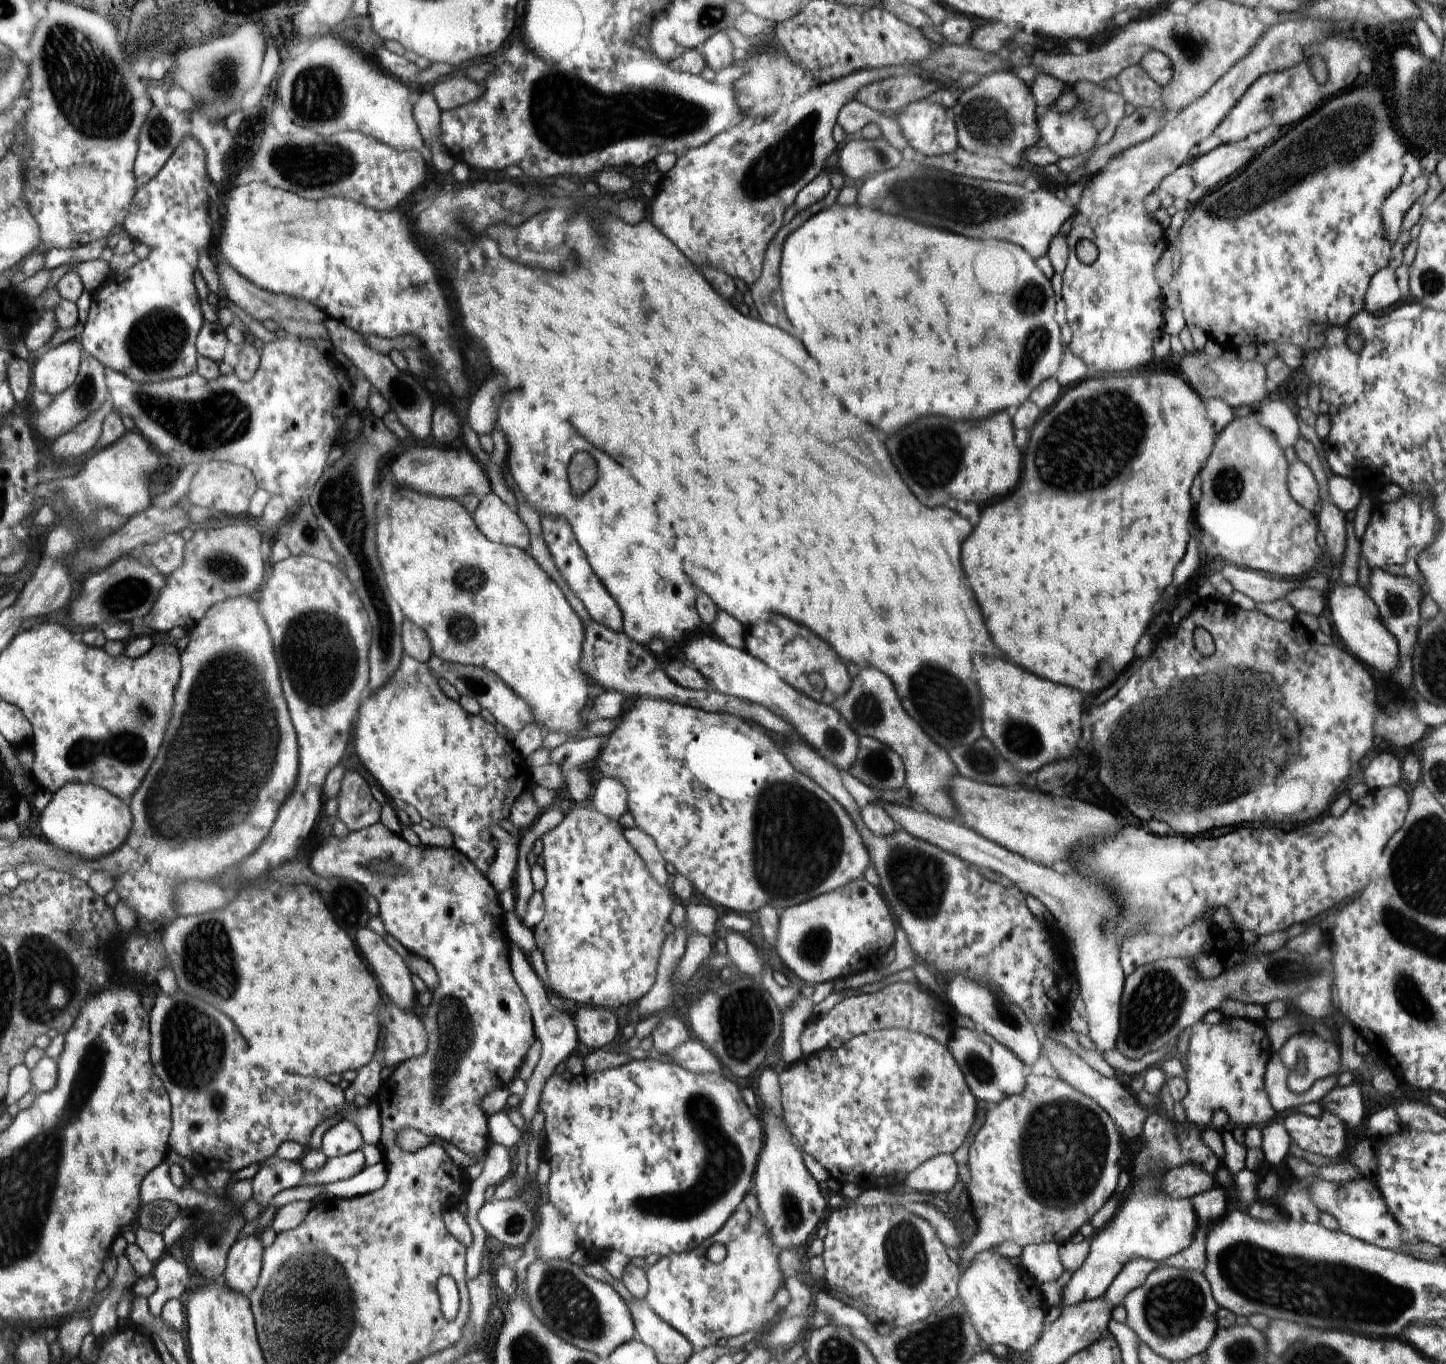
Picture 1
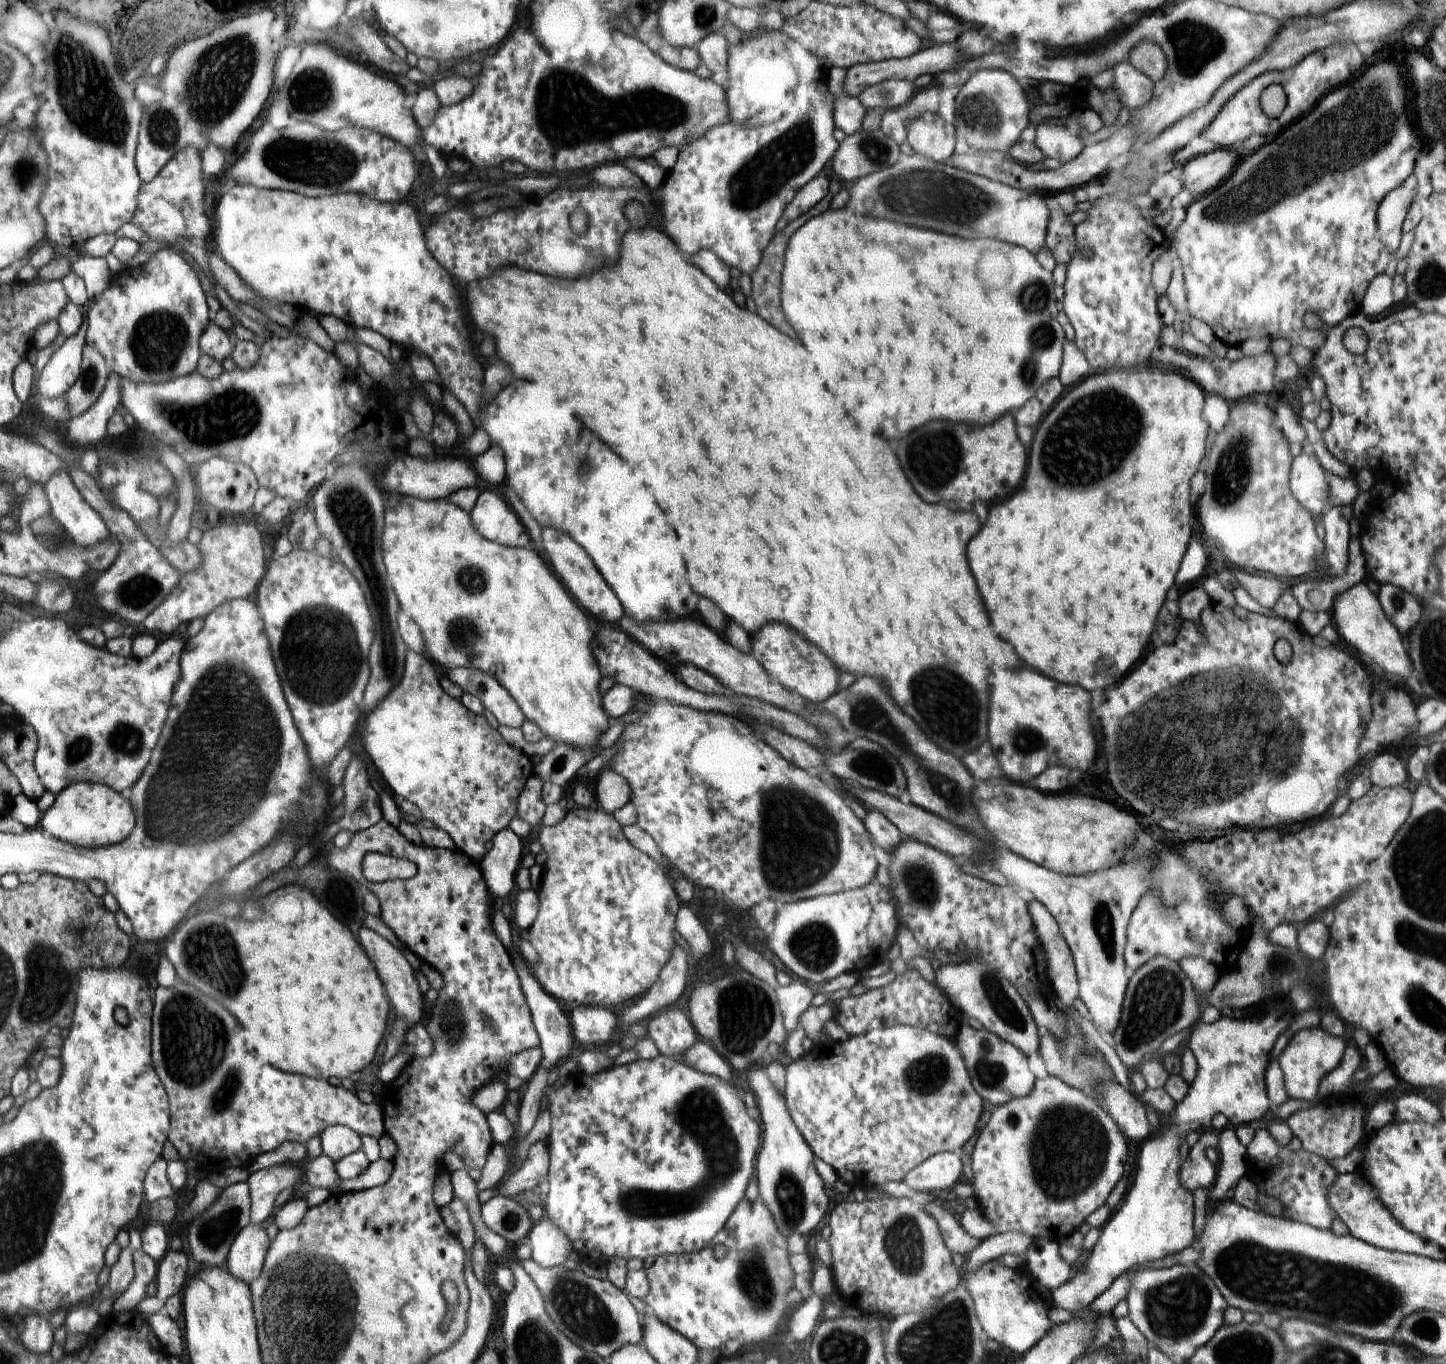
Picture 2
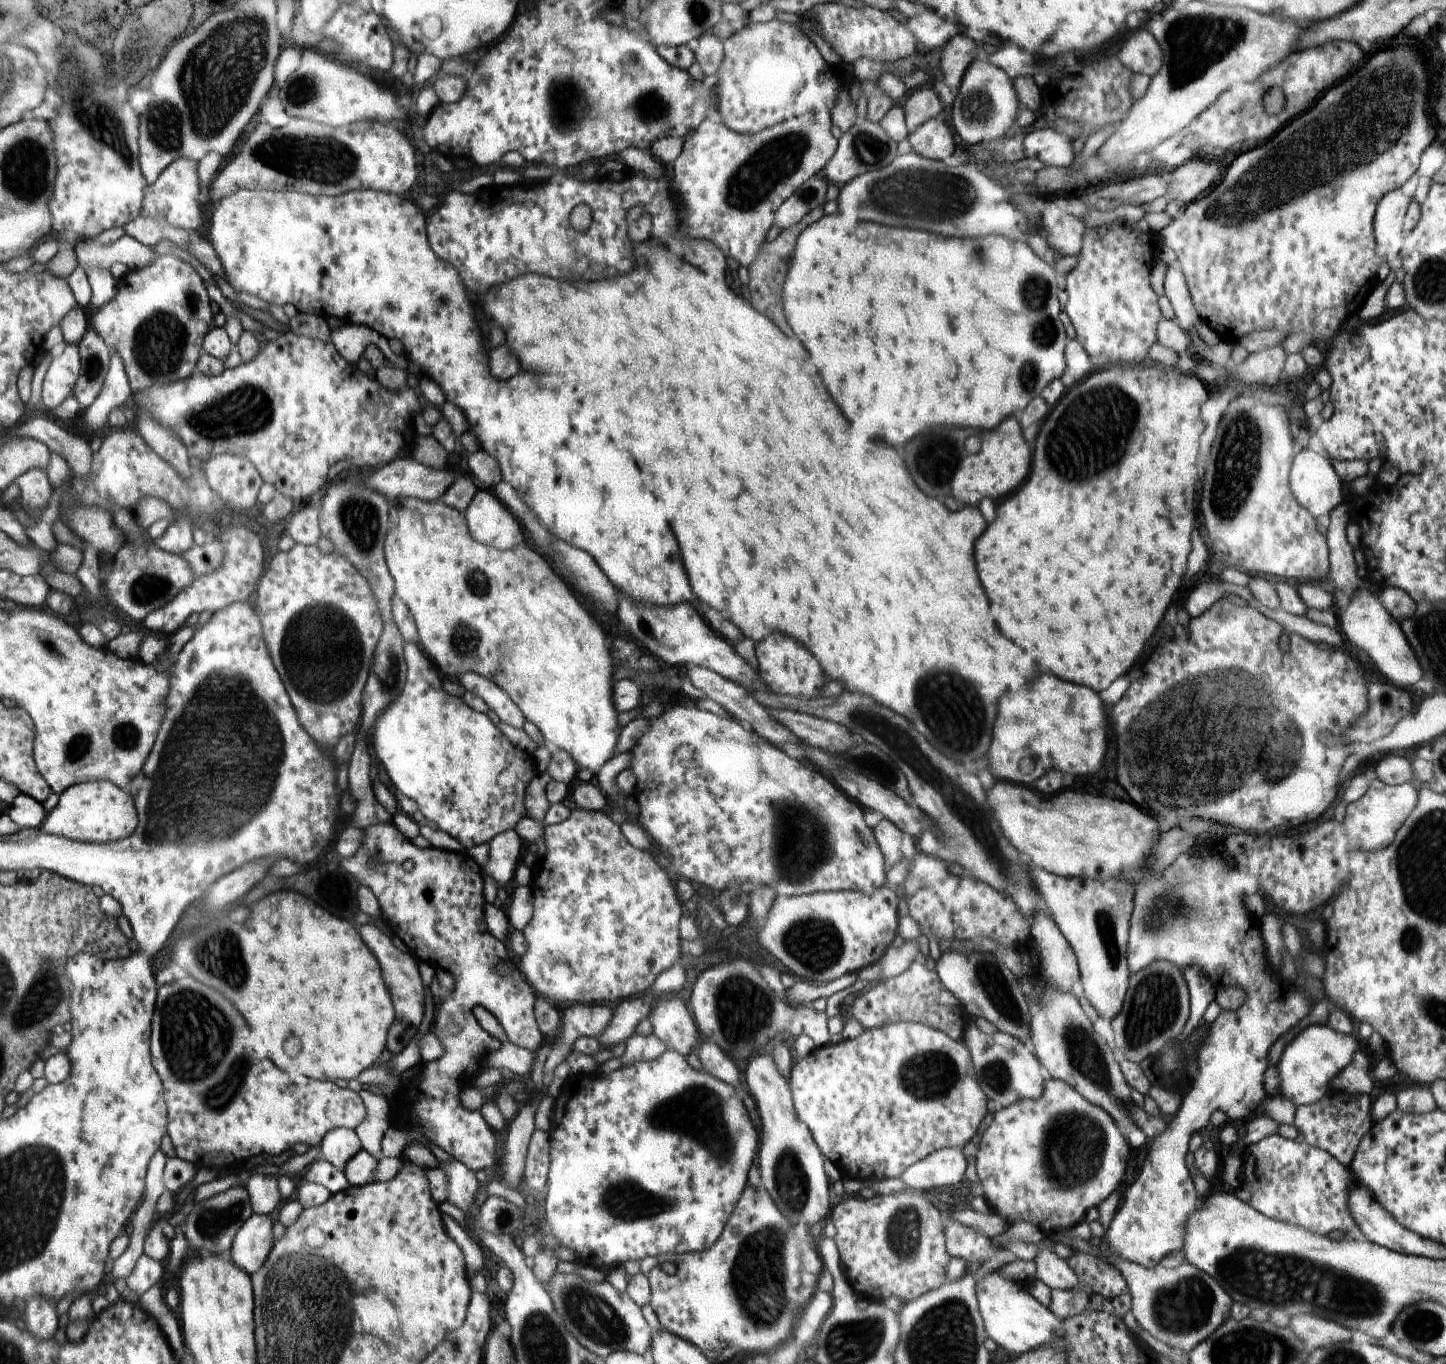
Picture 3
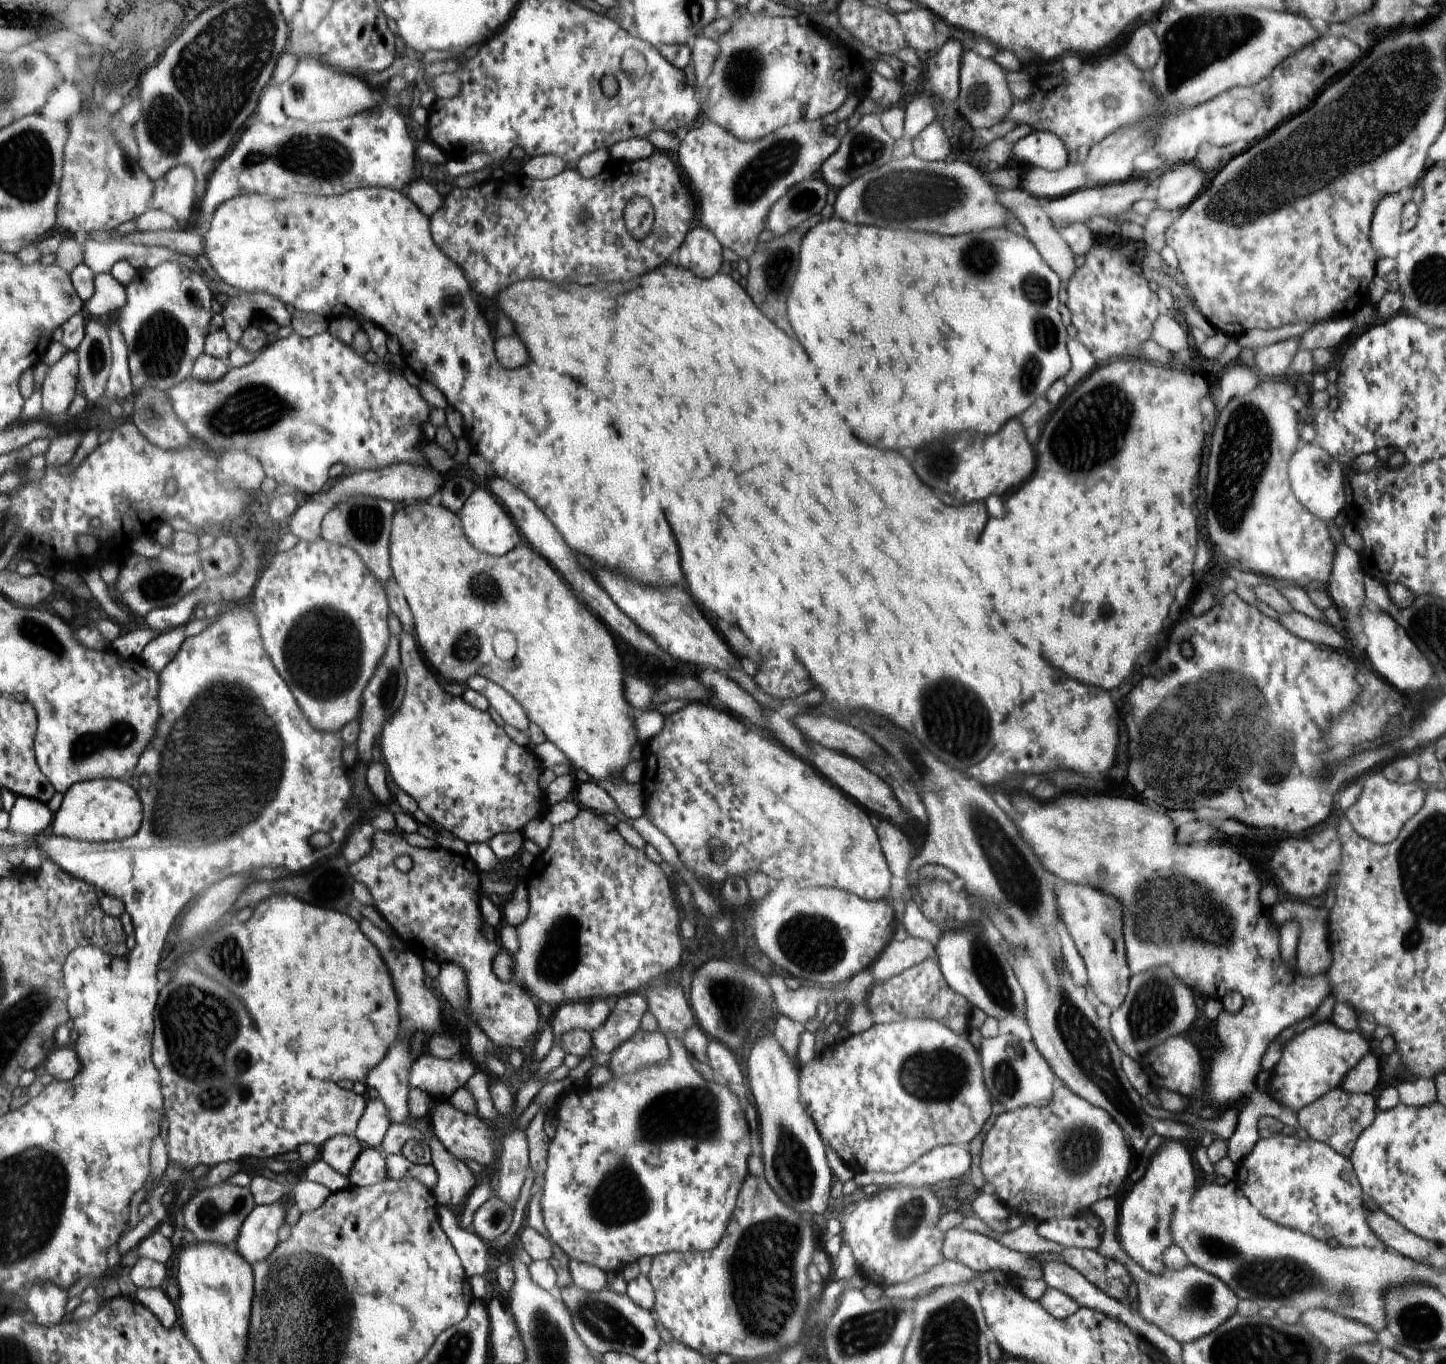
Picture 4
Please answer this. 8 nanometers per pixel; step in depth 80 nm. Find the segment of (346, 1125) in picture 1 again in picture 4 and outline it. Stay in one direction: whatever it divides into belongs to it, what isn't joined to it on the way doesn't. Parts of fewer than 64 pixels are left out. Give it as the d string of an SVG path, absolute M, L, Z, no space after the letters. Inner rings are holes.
M340 1133L320 1147L320 1158L347 1177L362 1149L361 1142L355 1134L343 1135Z

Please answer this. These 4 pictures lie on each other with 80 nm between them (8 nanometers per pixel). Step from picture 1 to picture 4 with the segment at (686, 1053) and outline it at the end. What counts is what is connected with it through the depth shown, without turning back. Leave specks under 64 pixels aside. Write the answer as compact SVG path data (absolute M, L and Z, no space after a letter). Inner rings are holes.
M710 1040L707 1042L706 1056L717 1079L724 1080L732 1086L744 1084L744 1073L740 1064L726 1045L717 1040Z

